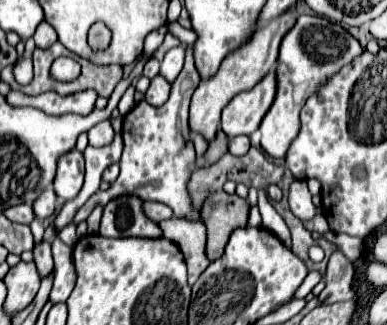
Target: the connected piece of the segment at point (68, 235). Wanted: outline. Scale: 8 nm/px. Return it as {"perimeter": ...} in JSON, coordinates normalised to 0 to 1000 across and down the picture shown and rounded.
{"perimeter":[[[178,686],[178,692],[168,692],[158,711],[152,711],[152,735],[168,748],[168,754],[178,754],[178,760],[189,760],[194,748],[199,748],[199,723],[194,723],[194,692],[189,686]]]}

